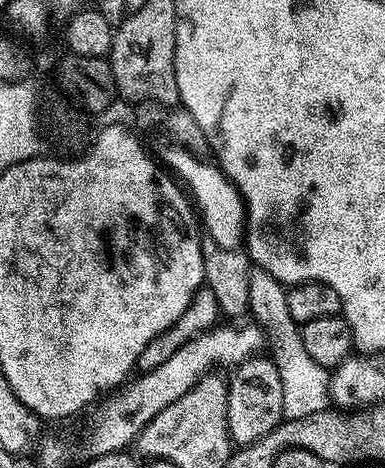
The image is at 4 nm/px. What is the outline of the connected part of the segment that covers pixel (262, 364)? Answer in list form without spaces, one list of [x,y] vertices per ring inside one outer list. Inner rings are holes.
[[[254,354],[243,359],[237,365],[234,377],[228,380],[226,389],[226,425],[230,431],[231,441],[235,445],[245,446],[264,438],[284,419],[282,407],[284,394],[278,367],[269,355]]]

